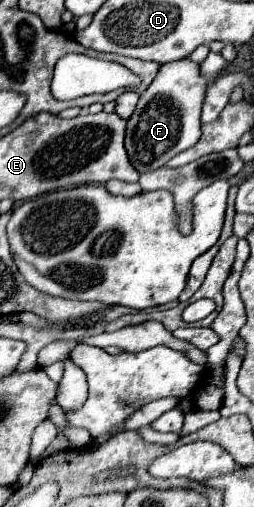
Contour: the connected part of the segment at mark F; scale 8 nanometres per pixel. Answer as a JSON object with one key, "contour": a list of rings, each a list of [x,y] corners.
{"contour":[[[190,58],[160,66],[156,78],[144,90],[134,114],[126,122],[126,152],[140,174],[164,166],[170,158],[198,142],[200,108],[210,82],[214,82],[214,78],[204,78],[204,74],[200,74],[200,64]]]}

